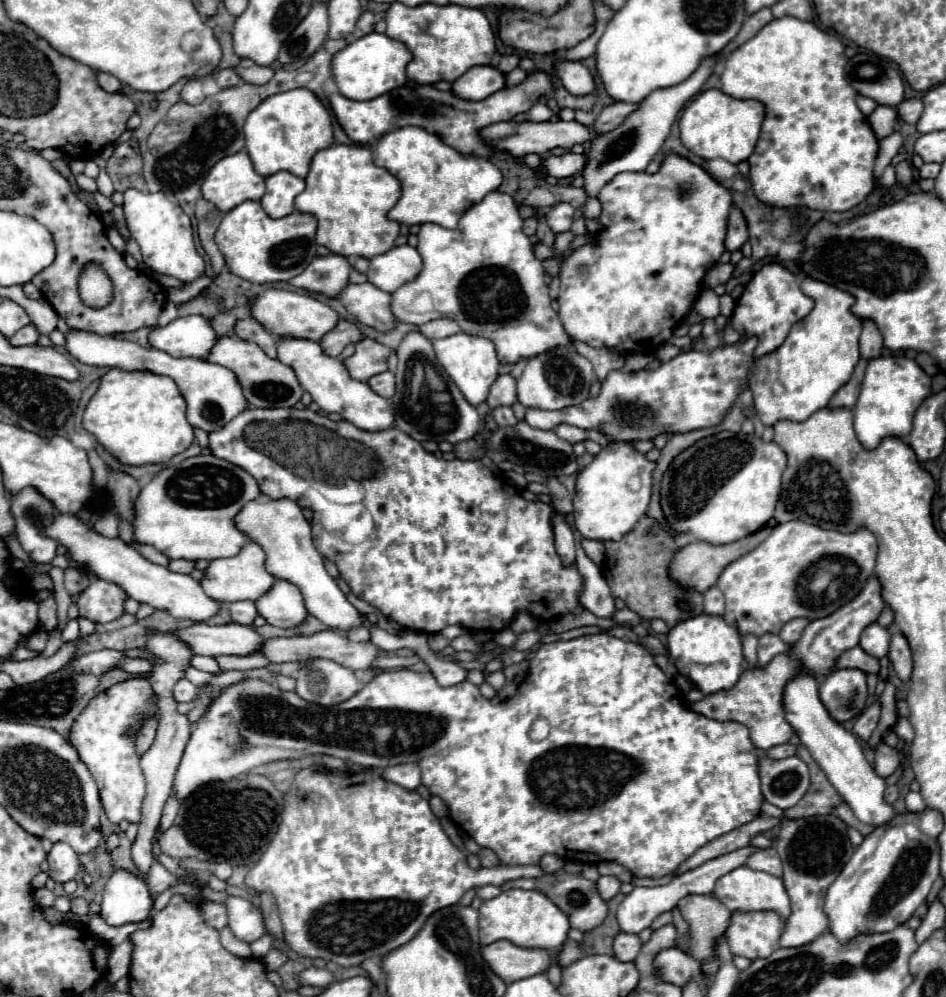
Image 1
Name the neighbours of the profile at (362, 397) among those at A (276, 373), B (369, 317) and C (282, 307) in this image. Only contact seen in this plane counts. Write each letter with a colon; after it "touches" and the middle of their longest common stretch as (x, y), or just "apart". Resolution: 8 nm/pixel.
A: touches (294, 373)
B: apart
C: touches (299, 337)

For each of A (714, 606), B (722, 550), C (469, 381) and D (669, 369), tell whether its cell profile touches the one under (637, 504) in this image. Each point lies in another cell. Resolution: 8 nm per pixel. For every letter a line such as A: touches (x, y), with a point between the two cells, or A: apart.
A: apart
B: apart
C: apart
D: touches (622, 440)

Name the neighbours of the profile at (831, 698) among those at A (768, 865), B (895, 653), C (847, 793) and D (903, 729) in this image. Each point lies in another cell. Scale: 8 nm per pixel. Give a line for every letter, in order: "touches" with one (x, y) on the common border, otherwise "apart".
A: apart
B: apart
C: touches (826, 707)
D: apart

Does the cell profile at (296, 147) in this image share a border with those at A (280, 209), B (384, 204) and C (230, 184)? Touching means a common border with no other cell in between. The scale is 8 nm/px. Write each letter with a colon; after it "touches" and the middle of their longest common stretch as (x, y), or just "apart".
A: touches (286, 171)
B: touches (314, 155)
C: touches (252, 164)

